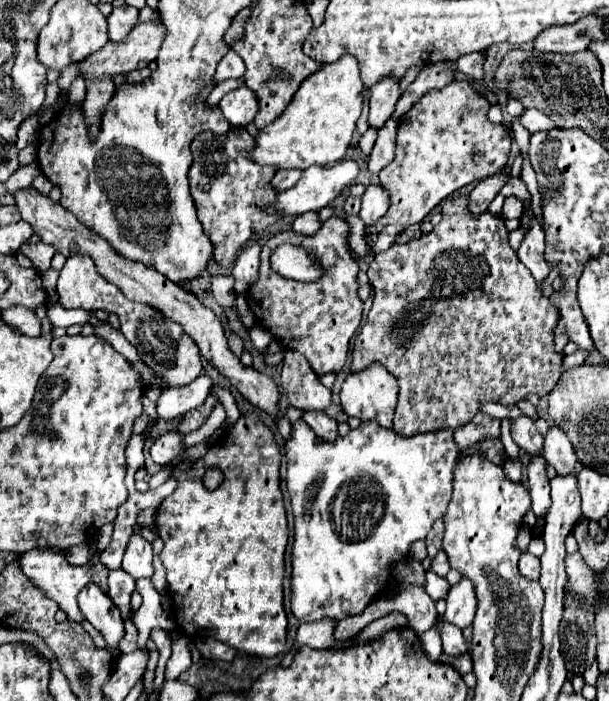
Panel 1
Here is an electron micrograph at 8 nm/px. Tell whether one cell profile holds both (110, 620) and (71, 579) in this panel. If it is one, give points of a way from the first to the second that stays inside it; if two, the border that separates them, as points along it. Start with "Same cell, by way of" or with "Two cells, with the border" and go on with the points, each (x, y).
Two cells, with the border (86, 620), (86, 617), (80, 610), (77, 595), (82, 591), (82, 588), (86, 587), (86, 584), (92, 581)

